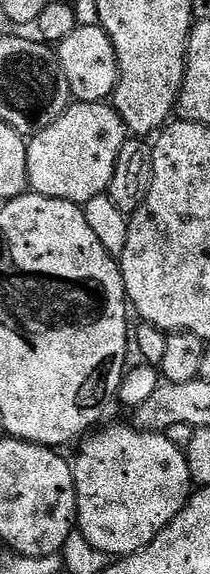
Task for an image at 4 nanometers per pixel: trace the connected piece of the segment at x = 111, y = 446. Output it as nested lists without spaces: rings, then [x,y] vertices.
[[[112,425],[105,433],[100,433],[97,437],[92,437],[80,449],[80,454],[77,455],[76,461],[74,457],[74,468],[72,474],[76,480],[76,519],[78,522],[79,532],[84,534],[84,538],[94,547],[98,547],[98,551],[102,551],[109,555],[131,555],[139,553],[141,549],[151,545],[152,541],[160,532],[163,531],[170,522],[184,510],[189,497],[194,492],[192,476],[188,470],[188,459],[183,448],[180,449],[174,442],[160,431],[141,431],[139,428],[128,425]]]

